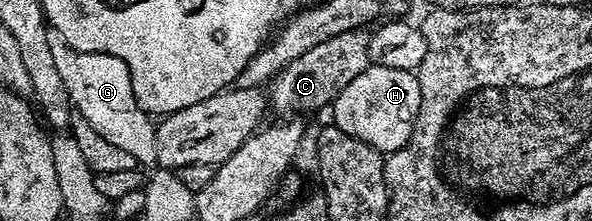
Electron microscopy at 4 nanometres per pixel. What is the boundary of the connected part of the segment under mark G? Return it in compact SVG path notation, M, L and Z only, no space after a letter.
M47 26L47 33L48 46L52 52L56 70L60 72L60 78L64 81L64 89L68 89L71 108L77 115L84 117L84 121L88 121L88 125L92 125L92 129L96 129L96 133L100 133L100 137L104 137L110 144L117 145L120 149L125 149L131 157L136 157L139 168L157 168L156 133L158 129L150 112L144 110L136 101L128 65L124 65L124 61L120 61L120 57L112 57L108 53L83 55L81 51L72 49L72 45L68 45L68 41L64 41L64 37L55 27Z

